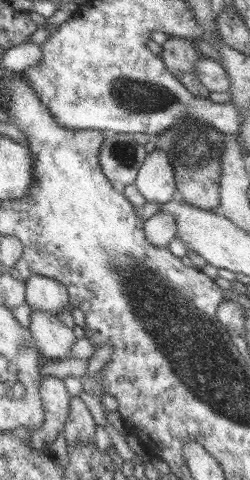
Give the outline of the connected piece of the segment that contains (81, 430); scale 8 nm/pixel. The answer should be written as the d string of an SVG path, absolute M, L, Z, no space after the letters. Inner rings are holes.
M69 397L69 409L63 424L66 445L94 444L94 421L79 397Z

